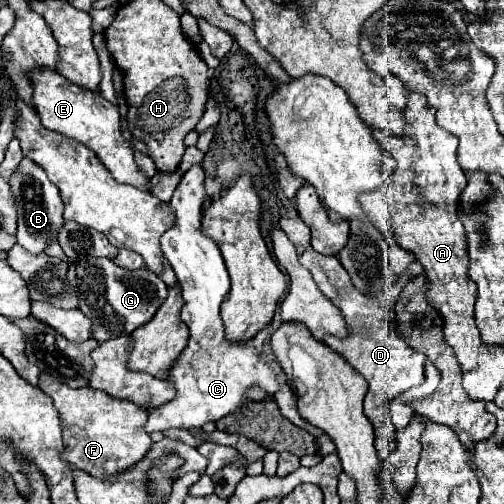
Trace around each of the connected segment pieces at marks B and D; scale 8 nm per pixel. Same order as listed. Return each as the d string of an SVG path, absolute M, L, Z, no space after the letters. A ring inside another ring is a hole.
M22 159L18 171L12 175L10 179L10 189L16 197L16 205L18 205L18 233L16 239L18 243L30 251L30 253L40 253L44 251L52 241L58 239L58 231L64 225L64 205L58 193L58 187L54 187L44 171L40 167L36 167L36 163L32 163L30 159Z
M308 249L300 255L300 263L308 267L312 273L316 285L320 291L342 311L344 321L348 325L348 337L330 337L324 335L324 343L330 345L334 351L338 351L366 381L368 381L368 393L364 399L364 415L368 415L368 421L374 427L376 433L376 453L378 457L386 459L396 449L396 431L392 427L388 405L394 397L402 395L406 389L420 385L424 381L424 355L418 351L412 351L404 339L400 339L396 331L396 313L394 303L384 303L378 297L362 295L350 281L348 271L342 267L340 259L334 255L322 255L314 249Z

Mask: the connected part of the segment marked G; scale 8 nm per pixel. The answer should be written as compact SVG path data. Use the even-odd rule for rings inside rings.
M94 257L70 263L68 279L72 287L76 287L76 295L80 299L80 311L88 315L88 319L92 319L94 323L92 337L100 343L122 335L132 335L134 329L146 325L154 317L158 307L164 303L168 291L164 281L154 271L120 269L112 259L106 257Z

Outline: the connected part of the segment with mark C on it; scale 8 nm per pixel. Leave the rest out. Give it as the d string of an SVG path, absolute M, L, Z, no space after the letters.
M194 165L182 175L180 185L170 199L176 223L160 237L162 253L170 261L182 287L182 297L186 301L182 307L182 321L190 329L190 339L168 373L168 381L176 389L176 397L154 411L148 411L148 421L144 425L146 433L168 431L174 427L202 427L208 421L218 421L224 415L240 411L240 407L248 401L244 397L246 389L256 385L268 395L278 391L274 371L256 355L252 343L228 343L224 337L220 303L230 289L230 277L218 245L202 235L200 221L204 201L204 169L202 165Z

